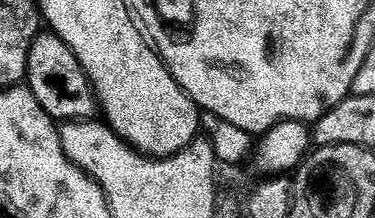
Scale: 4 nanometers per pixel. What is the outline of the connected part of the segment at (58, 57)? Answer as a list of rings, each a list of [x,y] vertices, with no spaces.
[[[41,30],[30,42],[26,58],[26,87],[38,98],[38,106],[57,122],[86,120],[97,111],[96,93],[84,72],[84,67],[70,50],[70,46],[56,32]]]

